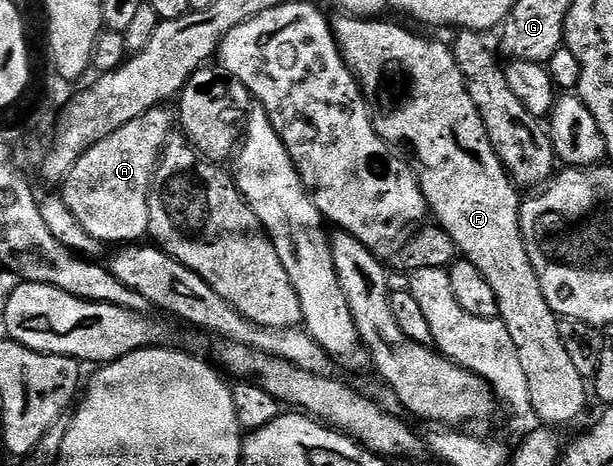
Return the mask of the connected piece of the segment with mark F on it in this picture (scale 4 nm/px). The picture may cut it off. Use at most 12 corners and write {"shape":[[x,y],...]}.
{"shape":[[333,19],[429,213],[496,292],[534,416],[584,412],[521,197],[447,43]]}

